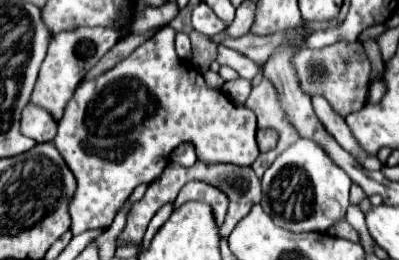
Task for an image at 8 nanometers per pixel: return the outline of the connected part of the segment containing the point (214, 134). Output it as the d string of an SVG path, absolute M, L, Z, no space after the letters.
M166 25L114 69L94 81L80 83L70 99L58 123L54 145L76 177L76 193L72 197L72 205L68 207L72 215L70 229L74 235L88 229L110 227L114 215L122 209L134 187L156 181L168 165L170 153L180 143L192 143L198 159L206 163L222 161L232 165L252 165L260 155L256 145L256 115L248 107L230 103L224 93L210 89L200 71L188 69L174 51L174 35L176 31Z

